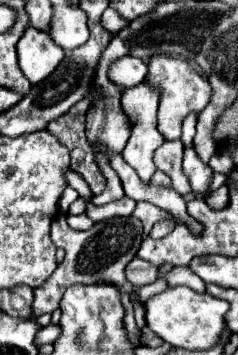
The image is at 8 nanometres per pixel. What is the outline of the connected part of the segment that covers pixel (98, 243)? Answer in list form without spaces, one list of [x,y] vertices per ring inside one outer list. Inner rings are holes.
[[[58,214],[52,222],[50,236],[52,236],[54,246],[64,248],[66,256],[64,256],[62,264],[58,264],[58,268],[52,272],[52,276],[40,288],[36,288],[36,298],[32,304],[32,310],[36,312],[36,316],[52,314],[54,310],[58,310],[66,288],[76,282],[94,284],[94,278],[96,278],[96,282],[106,282],[106,284],[114,284],[114,286],[122,288],[126,284],[124,268],[136,256],[140,242],[142,242],[142,224],[140,224],[140,220],[136,220],[132,216],[108,218],[108,220],[94,224],[86,232],[78,232],[68,226],[64,214]]]

